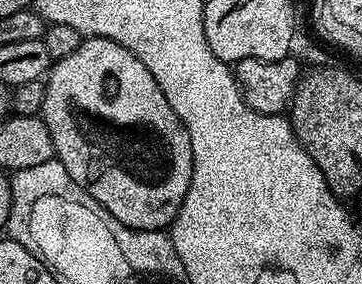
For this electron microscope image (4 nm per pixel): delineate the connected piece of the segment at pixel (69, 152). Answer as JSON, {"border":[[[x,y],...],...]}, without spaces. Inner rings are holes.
{"border":[[[102,36],[82,39],[81,45],[67,58],[56,61],[50,67],[45,80],[45,97],[40,117],[51,130],[53,155],[63,170],[95,198],[123,226],[140,232],[160,232],[168,229],[187,198],[187,190],[193,177],[191,138],[171,102],[159,90],[159,82],[119,42],[111,42]]]}

